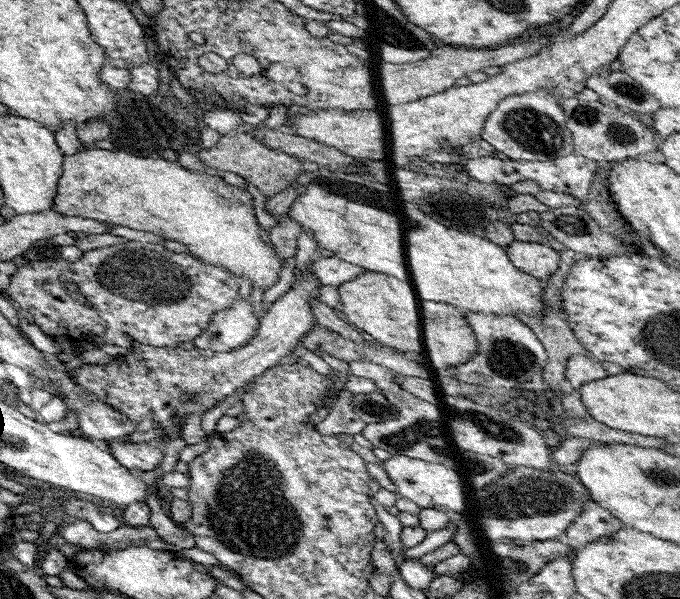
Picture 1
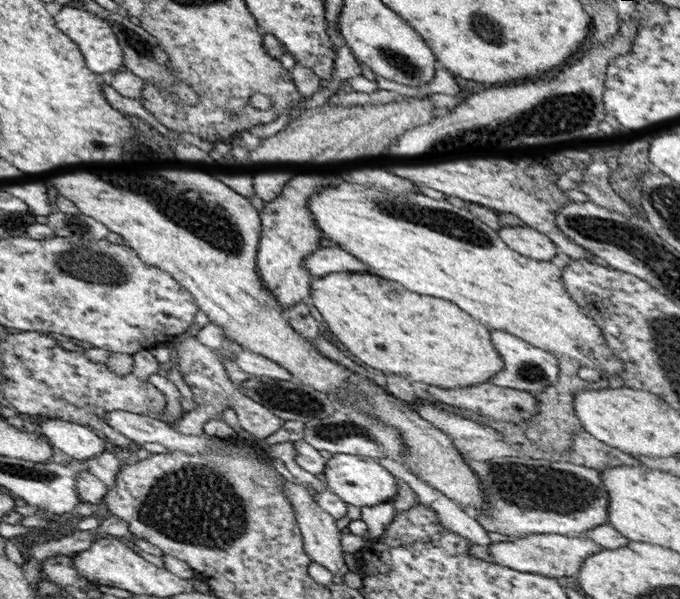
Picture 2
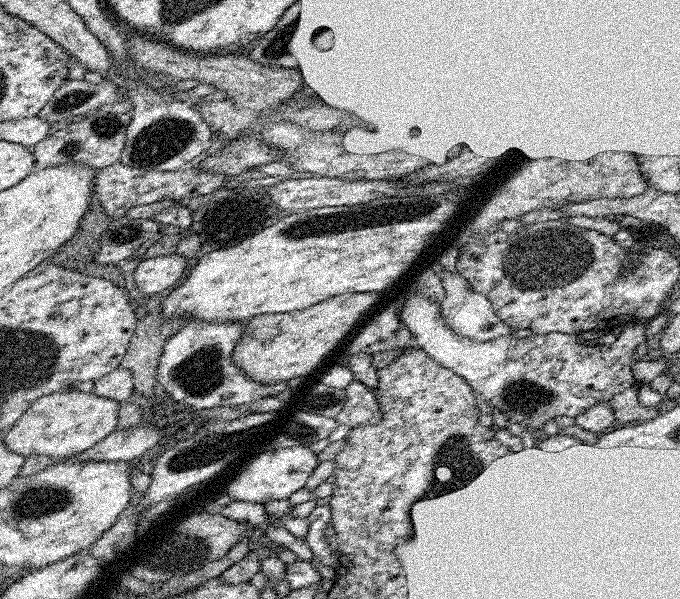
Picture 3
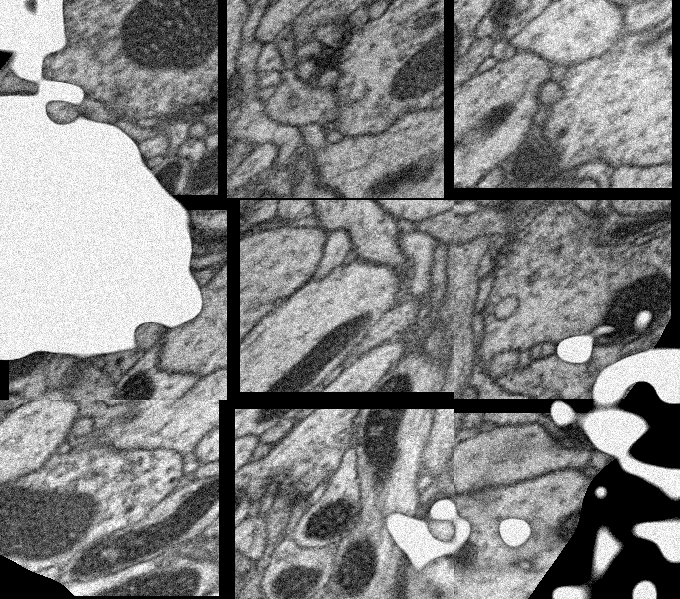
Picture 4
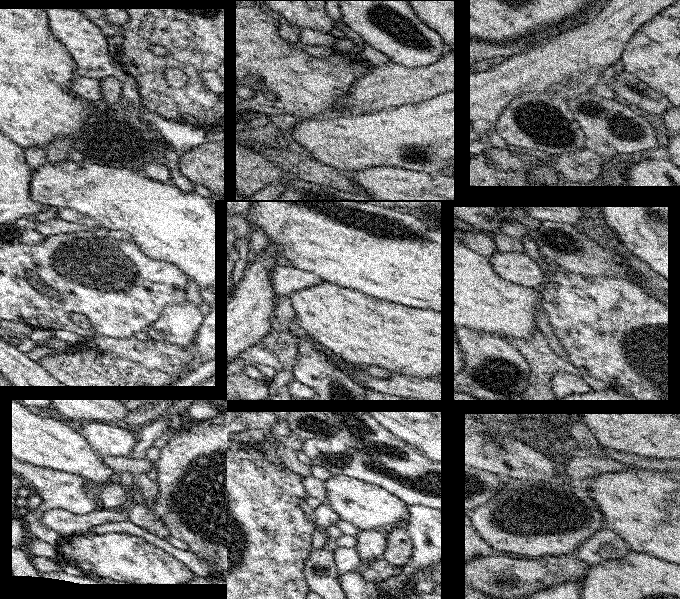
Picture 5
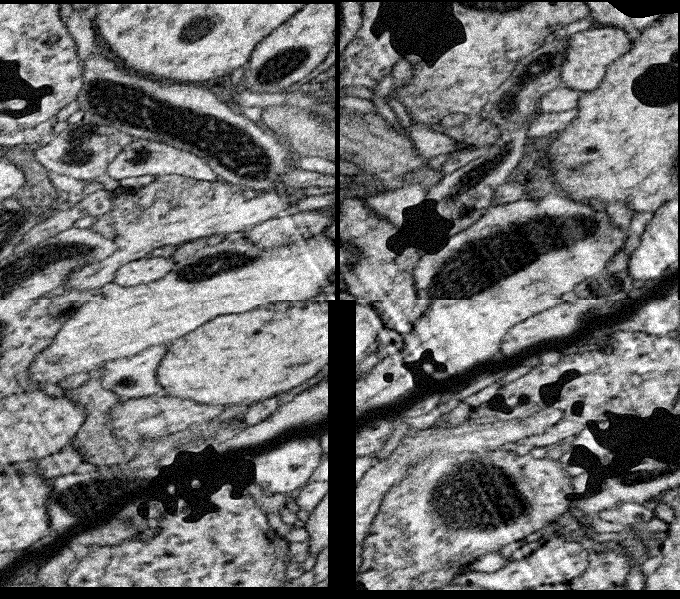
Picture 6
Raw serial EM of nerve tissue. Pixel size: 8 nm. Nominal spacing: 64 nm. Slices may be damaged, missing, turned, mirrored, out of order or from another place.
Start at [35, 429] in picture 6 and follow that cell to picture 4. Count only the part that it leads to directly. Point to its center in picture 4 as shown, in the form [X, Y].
[26, 437]

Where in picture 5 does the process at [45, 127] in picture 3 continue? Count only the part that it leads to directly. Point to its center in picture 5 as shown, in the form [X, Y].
[675, 120]

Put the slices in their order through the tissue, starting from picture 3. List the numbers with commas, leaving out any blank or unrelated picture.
3, 1, 5, 4, 2, 6

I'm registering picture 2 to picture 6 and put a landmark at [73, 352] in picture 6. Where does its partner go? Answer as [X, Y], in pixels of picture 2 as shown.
[589, 348]

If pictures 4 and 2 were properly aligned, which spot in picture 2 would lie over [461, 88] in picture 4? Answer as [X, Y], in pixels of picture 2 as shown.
[105, 219]

